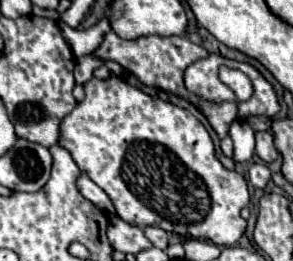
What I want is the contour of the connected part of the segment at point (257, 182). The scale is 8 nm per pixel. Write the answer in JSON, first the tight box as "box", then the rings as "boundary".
{"box":[248,161,270,189],"boundary":[[[262,161],[254,163],[254,165],[250,167],[248,175],[250,175],[252,185],[254,185],[254,187],[260,187],[260,189],[264,189],[264,187],[268,185],[268,181],[270,181],[270,169],[268,169],[268,165],[262,163]]]}

